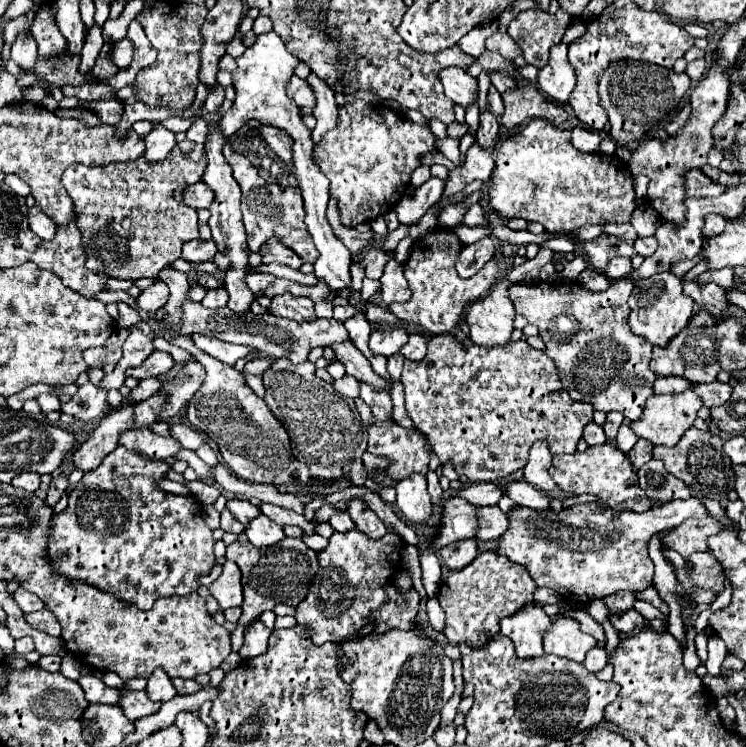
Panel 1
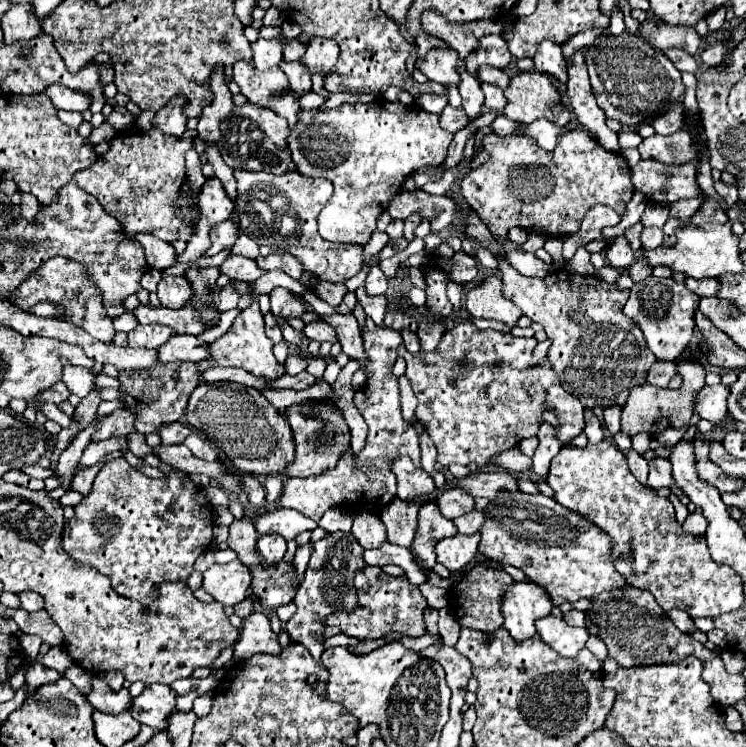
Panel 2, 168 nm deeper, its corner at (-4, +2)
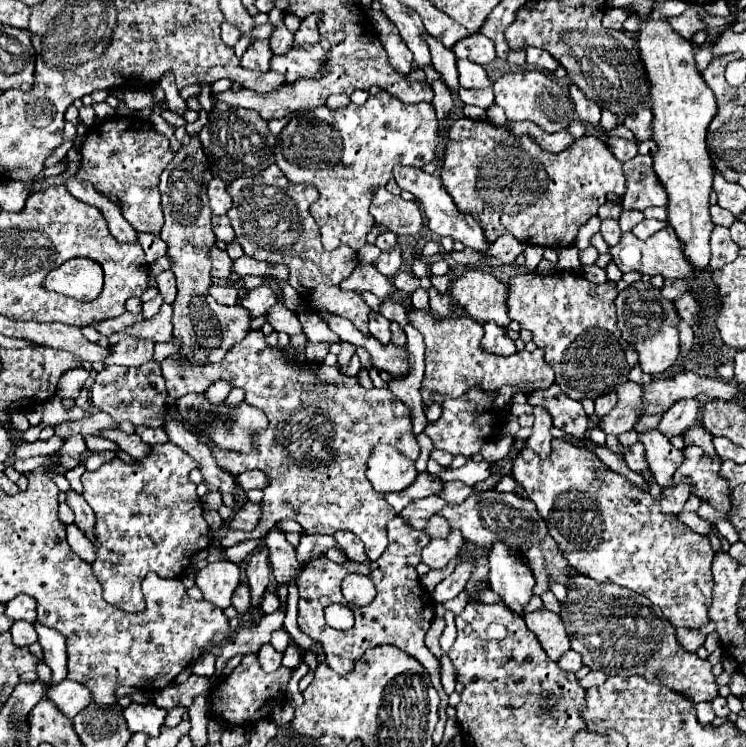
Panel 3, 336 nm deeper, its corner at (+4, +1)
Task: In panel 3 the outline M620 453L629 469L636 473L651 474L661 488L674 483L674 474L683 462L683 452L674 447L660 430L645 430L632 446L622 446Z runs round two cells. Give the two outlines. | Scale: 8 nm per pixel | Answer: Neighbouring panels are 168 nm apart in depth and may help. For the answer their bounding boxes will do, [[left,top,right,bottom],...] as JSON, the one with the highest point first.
[[639,430,683,488],[620,442,650,474]]

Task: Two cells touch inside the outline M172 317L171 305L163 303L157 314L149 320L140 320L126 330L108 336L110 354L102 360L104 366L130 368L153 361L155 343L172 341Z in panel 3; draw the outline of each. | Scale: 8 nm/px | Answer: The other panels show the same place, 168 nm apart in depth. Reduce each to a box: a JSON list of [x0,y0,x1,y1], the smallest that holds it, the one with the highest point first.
[[108,303,173,345],[103,337,155,368]]

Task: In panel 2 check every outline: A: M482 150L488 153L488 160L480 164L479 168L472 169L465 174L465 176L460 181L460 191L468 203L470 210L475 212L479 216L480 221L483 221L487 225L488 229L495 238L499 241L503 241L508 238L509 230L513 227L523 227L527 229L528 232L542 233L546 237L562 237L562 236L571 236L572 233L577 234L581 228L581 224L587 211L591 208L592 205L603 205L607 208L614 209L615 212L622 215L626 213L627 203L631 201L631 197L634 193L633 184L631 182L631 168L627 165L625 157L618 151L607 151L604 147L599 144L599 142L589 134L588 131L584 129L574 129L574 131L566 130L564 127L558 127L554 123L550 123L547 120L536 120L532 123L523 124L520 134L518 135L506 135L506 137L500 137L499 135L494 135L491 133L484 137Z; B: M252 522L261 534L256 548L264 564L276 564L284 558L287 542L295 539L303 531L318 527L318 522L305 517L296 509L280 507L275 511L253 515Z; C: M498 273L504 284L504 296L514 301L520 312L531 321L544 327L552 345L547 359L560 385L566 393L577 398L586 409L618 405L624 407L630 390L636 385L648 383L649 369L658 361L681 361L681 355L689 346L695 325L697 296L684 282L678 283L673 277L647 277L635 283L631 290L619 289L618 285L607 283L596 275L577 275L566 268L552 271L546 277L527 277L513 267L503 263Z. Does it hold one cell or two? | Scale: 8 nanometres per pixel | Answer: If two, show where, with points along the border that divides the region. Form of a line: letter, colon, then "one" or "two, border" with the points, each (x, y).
A: two, border (565, 131), (555, 139), (555, 145), (551, 150), (542, 148), (528, 134), (520, 134)
B: two, border (261, 535), (276, 532), (287, 541)
C: two, border (630, 291), (624, 303), (623, 311), (642, 332), (646, 346), (657, 359)

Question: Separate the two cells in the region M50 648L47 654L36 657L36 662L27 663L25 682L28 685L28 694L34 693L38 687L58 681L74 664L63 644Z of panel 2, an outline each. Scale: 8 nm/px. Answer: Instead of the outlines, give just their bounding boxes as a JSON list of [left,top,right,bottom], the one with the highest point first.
[[36,644,74,676],[25,662,61,694]]

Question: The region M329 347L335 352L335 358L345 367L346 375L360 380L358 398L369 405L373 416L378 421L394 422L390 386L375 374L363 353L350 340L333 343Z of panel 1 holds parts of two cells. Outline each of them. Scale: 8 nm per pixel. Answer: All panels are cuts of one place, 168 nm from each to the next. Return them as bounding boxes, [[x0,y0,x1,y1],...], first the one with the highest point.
[[329,340,390,390],[358,381,394,422]]

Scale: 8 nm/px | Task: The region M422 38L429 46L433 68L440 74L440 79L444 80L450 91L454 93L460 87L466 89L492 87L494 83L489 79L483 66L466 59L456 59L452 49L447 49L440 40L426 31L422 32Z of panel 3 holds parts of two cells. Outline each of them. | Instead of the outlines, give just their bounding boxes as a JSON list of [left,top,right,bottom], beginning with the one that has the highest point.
[[422,31,460,92],[456,59,494,89]]

